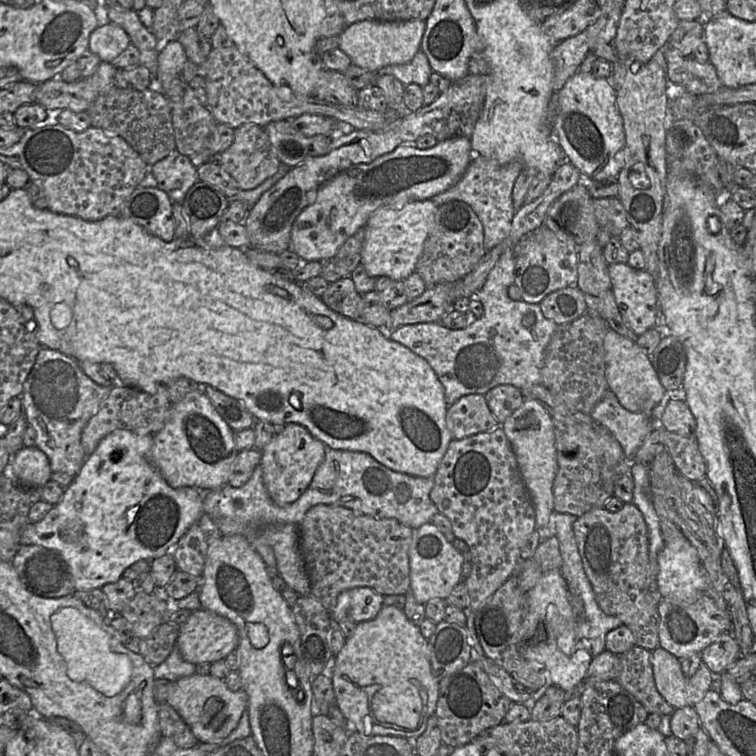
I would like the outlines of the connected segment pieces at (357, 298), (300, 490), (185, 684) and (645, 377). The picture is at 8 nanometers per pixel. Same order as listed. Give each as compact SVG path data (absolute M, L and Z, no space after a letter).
M349 276L329 284L320 298L338 314L350 319L361 320L362 295L357 292L354 282Z
M289 423L280 434L275 434L271 441L261 450L261 468L264 484L278 505L295 502L308 488L314 474L325 458L326 445L313 437L302 425Z
M193 674L182 677L173 684L167 703L180 715L198 742L220 742L238 725L245 710L248 696L243 689L230 690L222 679L212 675Z
M606 323L604 350L605 376L609 390L617 396L625 409L630 412L653 413L656 407L659 410L664 406L660 403L667 391L659 381L650 356L636 342L616 333Z

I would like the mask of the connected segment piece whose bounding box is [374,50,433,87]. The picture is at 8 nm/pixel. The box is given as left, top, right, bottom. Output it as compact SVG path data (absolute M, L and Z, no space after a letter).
M418 51L414 58L401 65L389 65L375 72L375 79L382 75L392 75L397 78L403 85L411 83L421 87L429 84L430 76L433 73L427 56L423 51Z

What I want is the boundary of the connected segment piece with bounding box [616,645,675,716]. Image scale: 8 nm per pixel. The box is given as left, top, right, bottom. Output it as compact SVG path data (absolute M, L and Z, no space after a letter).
M638 645L619 655L621 672L618 682L649 714L671 715L674 708L658 692L651 665L651 652Z

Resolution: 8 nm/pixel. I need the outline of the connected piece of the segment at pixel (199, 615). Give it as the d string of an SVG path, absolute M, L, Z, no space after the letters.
M199 609L180 625L176 646L185 661L197 665L225 659L238 641L237 628L229 619Z

